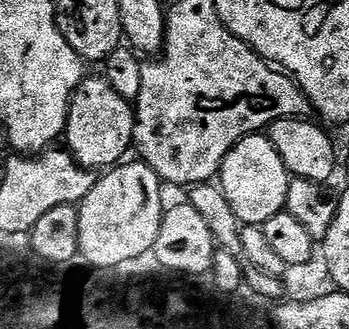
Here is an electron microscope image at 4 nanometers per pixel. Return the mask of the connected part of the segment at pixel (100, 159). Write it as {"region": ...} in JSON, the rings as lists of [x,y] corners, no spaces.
{"region":[[[103,75],[85,76],[76,92],[72,94],[72,104],[68,106],[68,127],[66,148],[83,169],[108,171],[121,164],[133,148],[132,136],[136,126],[133,106],[108,82]]]}

